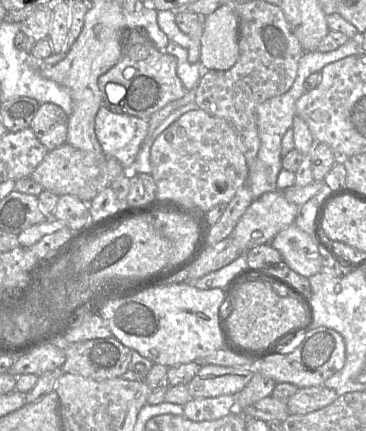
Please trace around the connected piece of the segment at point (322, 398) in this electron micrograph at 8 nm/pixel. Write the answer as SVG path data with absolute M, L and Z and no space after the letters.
M324 386L304 387L286 400L290 415L307 414L330 405L338 398L333 389Z

